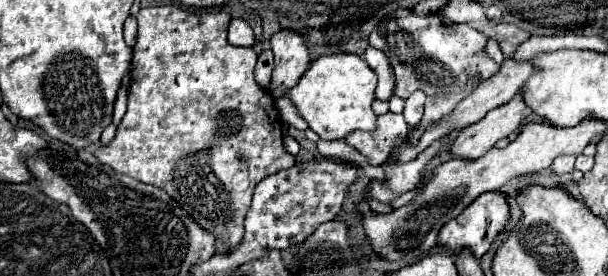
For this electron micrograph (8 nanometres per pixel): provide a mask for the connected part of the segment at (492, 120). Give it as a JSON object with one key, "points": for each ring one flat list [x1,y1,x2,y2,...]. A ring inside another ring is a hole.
{"points":[[514,95,514,99,510,99,508,103,488,111,486,117,478,123,462,129,450,145,452,157,468,161,480,159,486,151,492,149,498,139,514,133,530,113,532,111,524,105,522,95]]}

